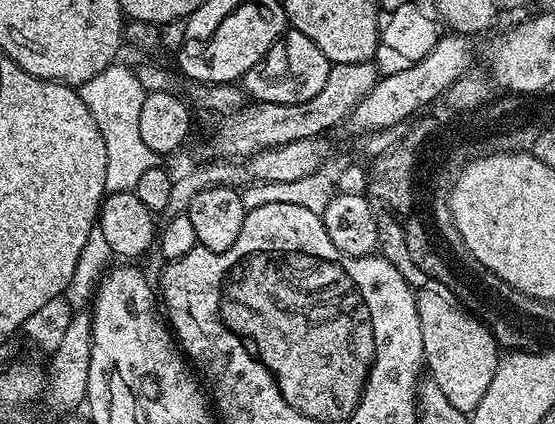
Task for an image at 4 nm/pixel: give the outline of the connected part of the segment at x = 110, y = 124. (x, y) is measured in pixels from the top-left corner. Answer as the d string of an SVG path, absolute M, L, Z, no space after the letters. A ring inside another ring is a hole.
M119 65L107 66L97 76L93 76L78 87L79 95L89 108L105 141L107 194L133 192L142 173L159 162L159 156L151 148L146 147L145 140L141 137L141 107L146 91L129 66L127 68Z

